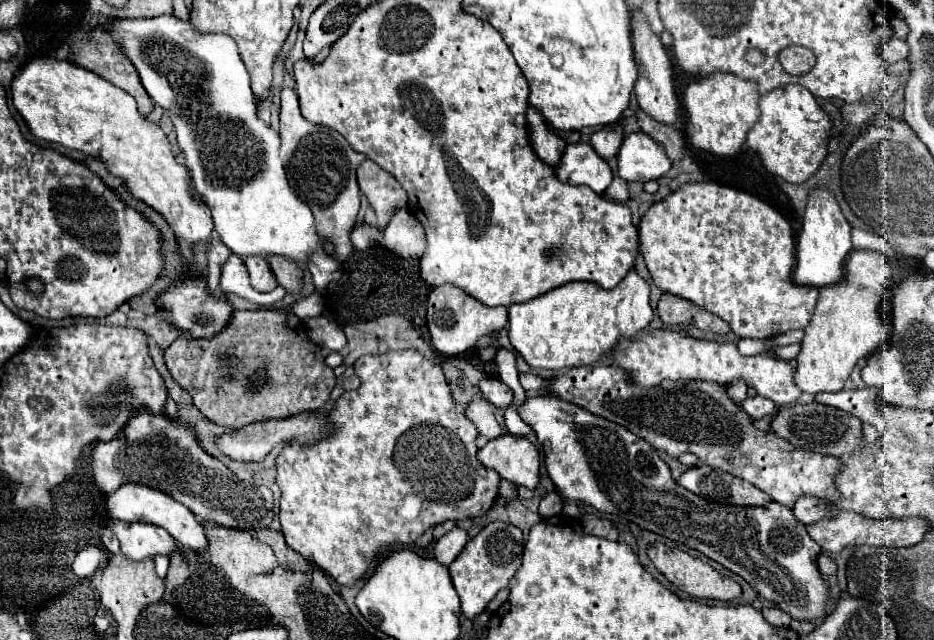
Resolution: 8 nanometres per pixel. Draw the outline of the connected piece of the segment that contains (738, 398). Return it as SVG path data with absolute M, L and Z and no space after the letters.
M743 380L731 382L731 384L727 386L727 394L729 394L729 398L733 398L735 404L741 404L741 402L747 398L747 386L745 386L745 382L743 382Z

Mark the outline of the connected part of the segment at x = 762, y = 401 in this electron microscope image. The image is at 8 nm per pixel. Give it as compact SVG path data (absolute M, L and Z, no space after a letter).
M753 396L753 398L747 398L743 404L743 410L753 418L753 420L761 420L765 416L775 416L779 412L779 406L773 404L771 400L767 398L761 398L761 396Z

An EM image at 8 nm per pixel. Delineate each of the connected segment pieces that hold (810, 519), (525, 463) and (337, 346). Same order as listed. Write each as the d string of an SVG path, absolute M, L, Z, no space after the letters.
M803 496L803 498L797 500L797 504L793 508L793 514L803 524L815 524L817 520L821 520L821 518L825 518L829 514L829 506L823 500Z
M503 434L479 448L477 458L487 468L495 470L501 478L517 486L533 490L539 484L541 456L537 446L527 438Z
M317 316L317 318L305 320L305 326L309 328L309 340L317 346L329 348L331 352L339 352L347 344L345 334L337 326L335 320L329 320L325 316Z

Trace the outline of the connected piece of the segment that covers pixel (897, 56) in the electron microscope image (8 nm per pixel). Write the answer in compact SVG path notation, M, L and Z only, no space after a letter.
M889 36L883 44L881 44L881 56L885 62L893 64L893 62L899 62L899 60L907 60L907 54L909 54L909 46L905 40L899 40L895 36Z

